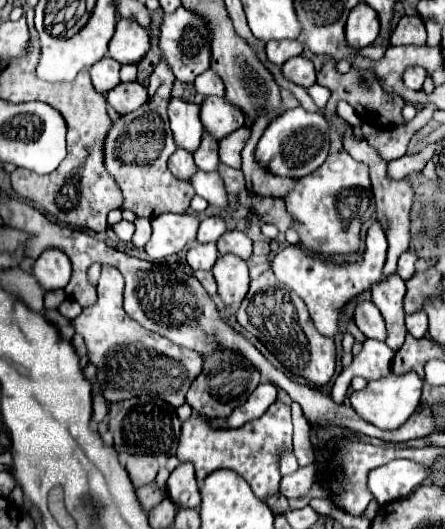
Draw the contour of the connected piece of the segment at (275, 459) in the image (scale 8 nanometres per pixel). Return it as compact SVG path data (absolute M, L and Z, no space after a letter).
M275 401L267 413L255 421L245 423L239 429L213 429L205 417L193 415L189 421L183 423L177 459L181 463L189 461L195 465L197 481L201 483L209 473L217 469L233 469L239 473L253 489L253 493L265 501L273 493L279 493L279 455L283 451L291 451L293 439L293 423L291 423L291 407Z

